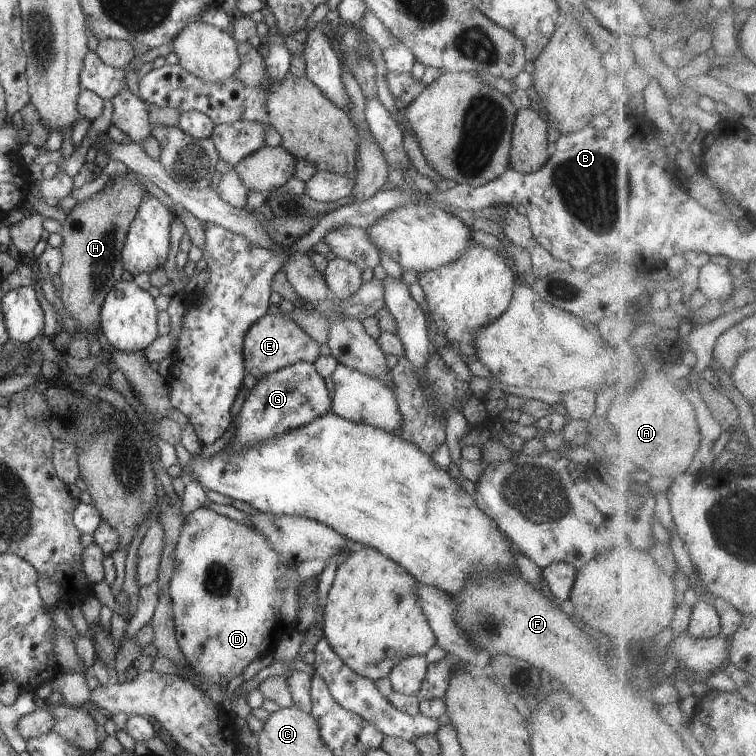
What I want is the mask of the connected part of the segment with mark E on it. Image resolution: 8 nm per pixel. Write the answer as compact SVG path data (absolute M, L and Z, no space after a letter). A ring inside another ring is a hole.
M268 313L259 318L244 337L244 366L257 380L297 362L316 362L320 355L320 345L308 336L306 330L291 320Z

